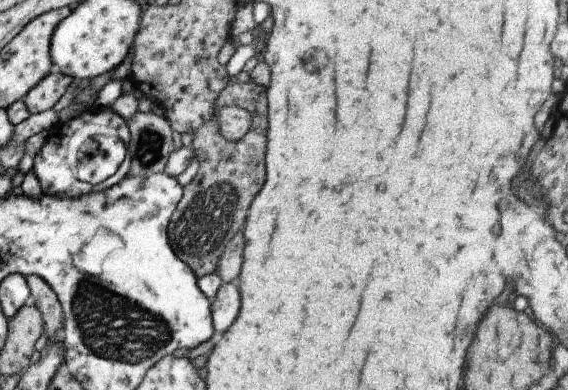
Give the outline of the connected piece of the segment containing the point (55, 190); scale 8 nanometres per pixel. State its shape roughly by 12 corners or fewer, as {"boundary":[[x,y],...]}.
{"boundary":[[50,132],[33,159],[43,194],[79,198],[107,191],[128,176],[131,154],[113,176],[93,186],[65,166],[65,134]]}

